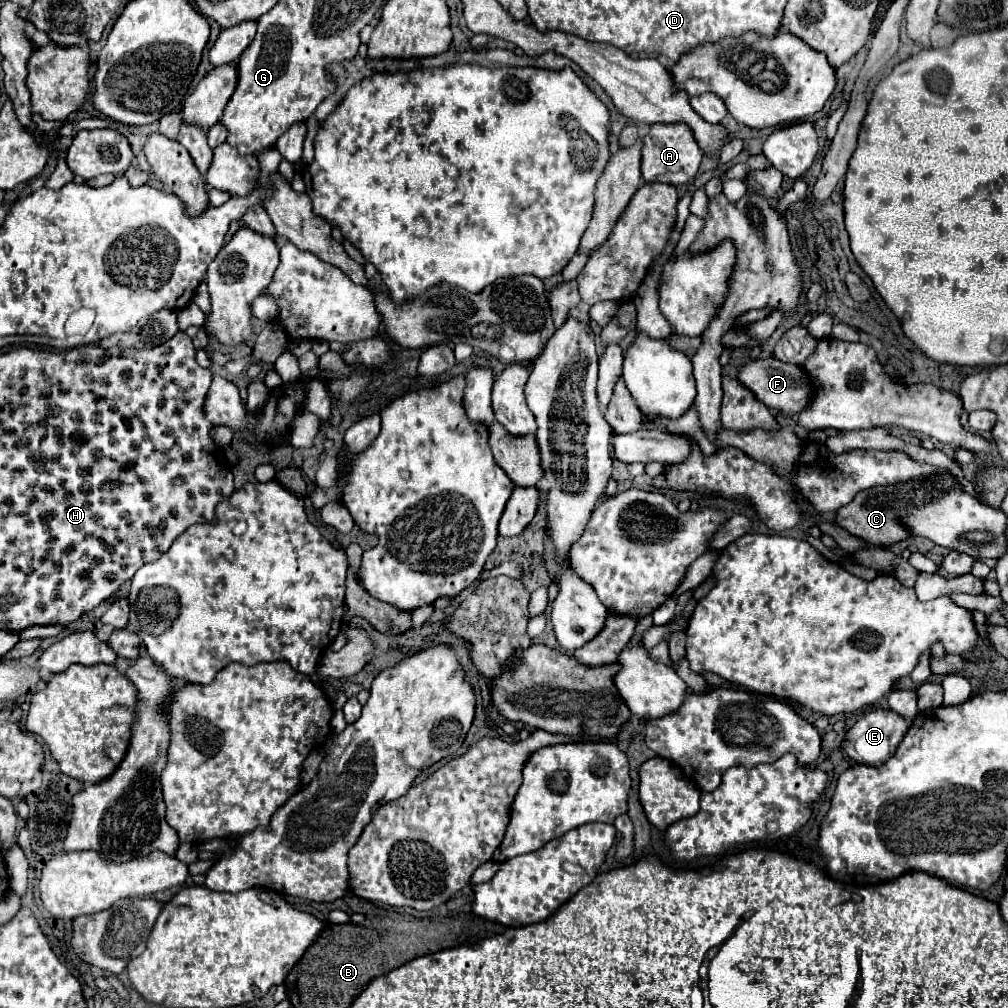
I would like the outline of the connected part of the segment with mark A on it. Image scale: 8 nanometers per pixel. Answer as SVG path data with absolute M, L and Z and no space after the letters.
M684 123L650 125L650 131L648 131L648 135L644 135L642 141L644 141L644 145L642 145L642 177L644 177L644 181L682 185L682 183L688 183L694 179L704 153L688 125L684 125Z

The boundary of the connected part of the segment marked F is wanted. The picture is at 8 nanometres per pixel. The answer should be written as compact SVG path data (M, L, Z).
M774 357L748 361L746 365L738 369L738 381L748 391L752 391L760 403L764 403L770 409L784 411L784 413L800 413L800 409L804 409L812 397L812 387L806 373L802 373L802 367L778 361Z

